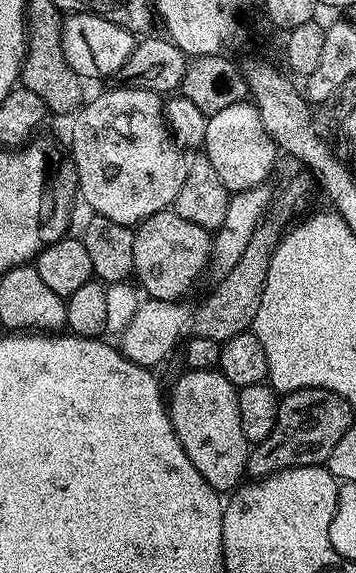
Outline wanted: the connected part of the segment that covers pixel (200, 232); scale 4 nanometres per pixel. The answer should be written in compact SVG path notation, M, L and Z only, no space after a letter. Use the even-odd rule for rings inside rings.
M171 208L149 216L144 222L138 223L134 231L134 277L139 278L138 285L142 293L148 299L156 298L166 302L182 299L183 293L198 280L199 273L208 269L212 235L205 228L185 220Z

